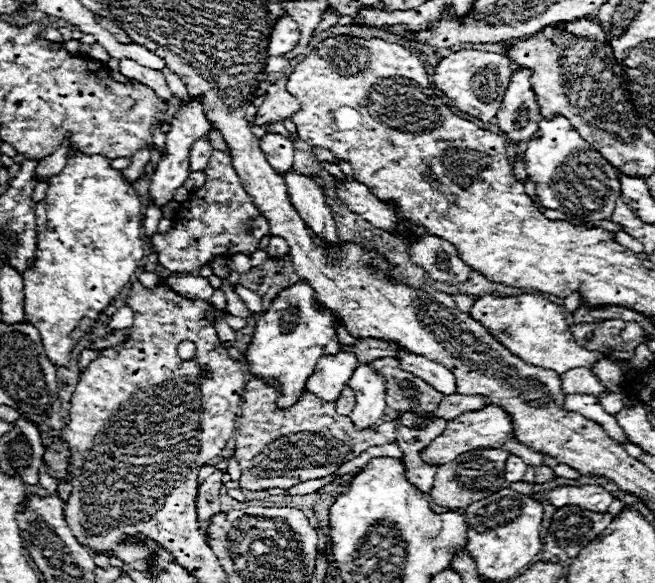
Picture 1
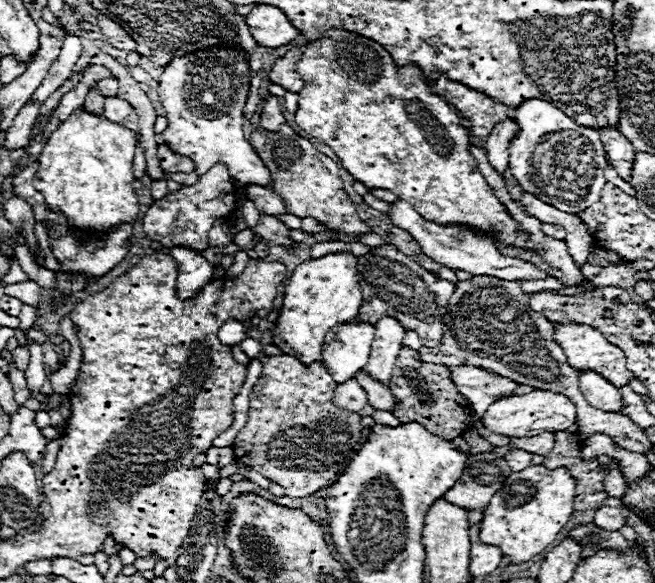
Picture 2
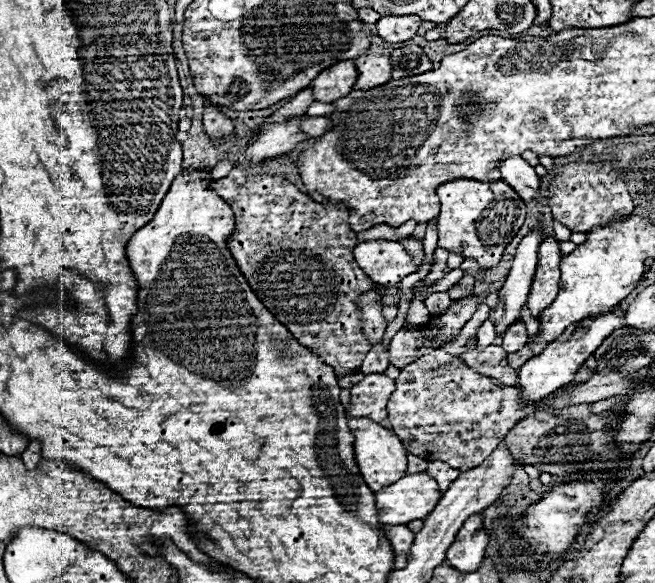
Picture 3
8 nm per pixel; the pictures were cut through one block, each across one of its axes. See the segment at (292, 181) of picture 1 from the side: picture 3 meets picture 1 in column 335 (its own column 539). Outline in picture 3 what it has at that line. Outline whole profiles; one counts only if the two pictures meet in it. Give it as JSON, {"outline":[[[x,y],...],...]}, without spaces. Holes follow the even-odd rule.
{"outline":[[[536,226],[522,238],[522,242],[516,248],[512,268],[506,276],[506,282],[500,290],[500,304],[496,310],[490,312],[490,318],[496,322],[496,332],[502,334],[510,322],[520,318],[520,308],[526,304],[528,292],[530,292],[530,282],[536,270],[538,262],[538,246],[542,242],[542,226]]]}

